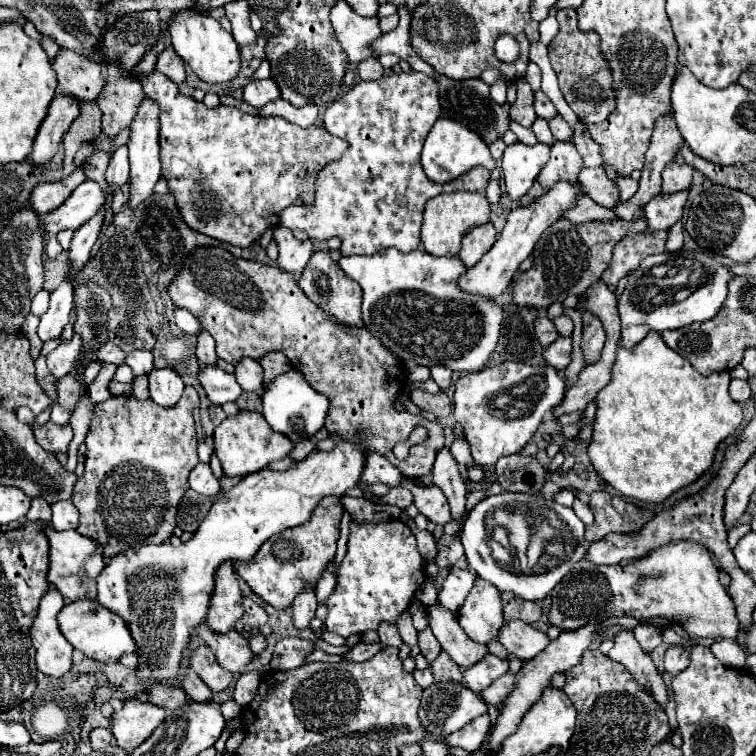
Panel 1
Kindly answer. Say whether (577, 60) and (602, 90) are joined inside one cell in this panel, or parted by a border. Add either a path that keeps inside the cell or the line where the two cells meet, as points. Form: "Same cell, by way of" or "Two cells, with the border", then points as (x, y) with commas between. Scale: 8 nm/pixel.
Same cell, by way of (583, 79)

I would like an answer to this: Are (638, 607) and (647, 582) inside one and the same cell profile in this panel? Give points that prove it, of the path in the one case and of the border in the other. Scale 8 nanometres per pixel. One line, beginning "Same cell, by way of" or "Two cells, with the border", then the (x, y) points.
Same cell, by way of (645, 595)

